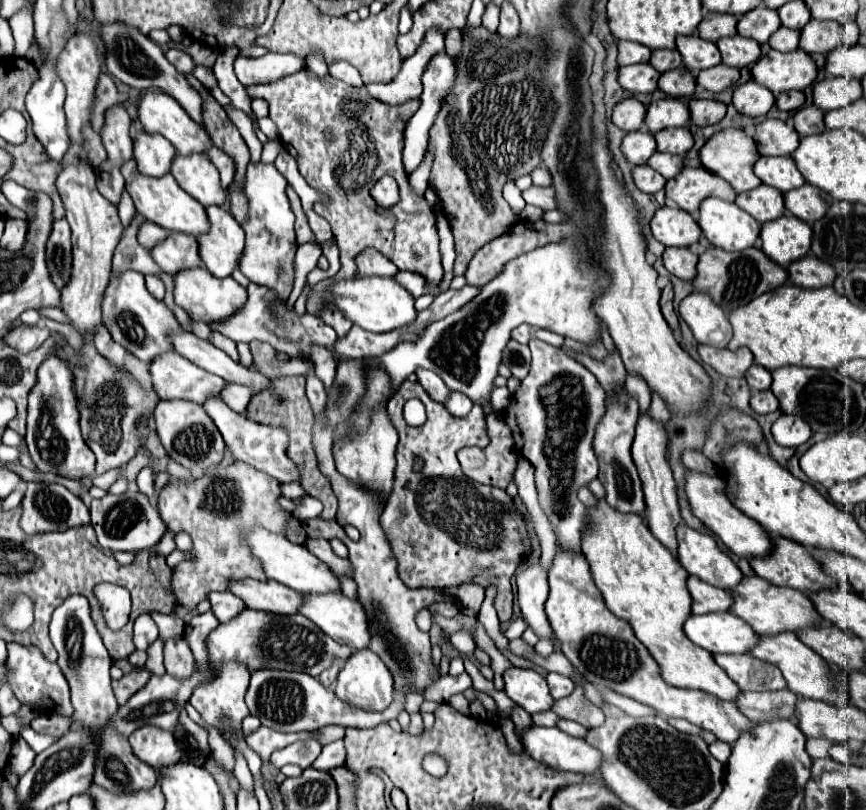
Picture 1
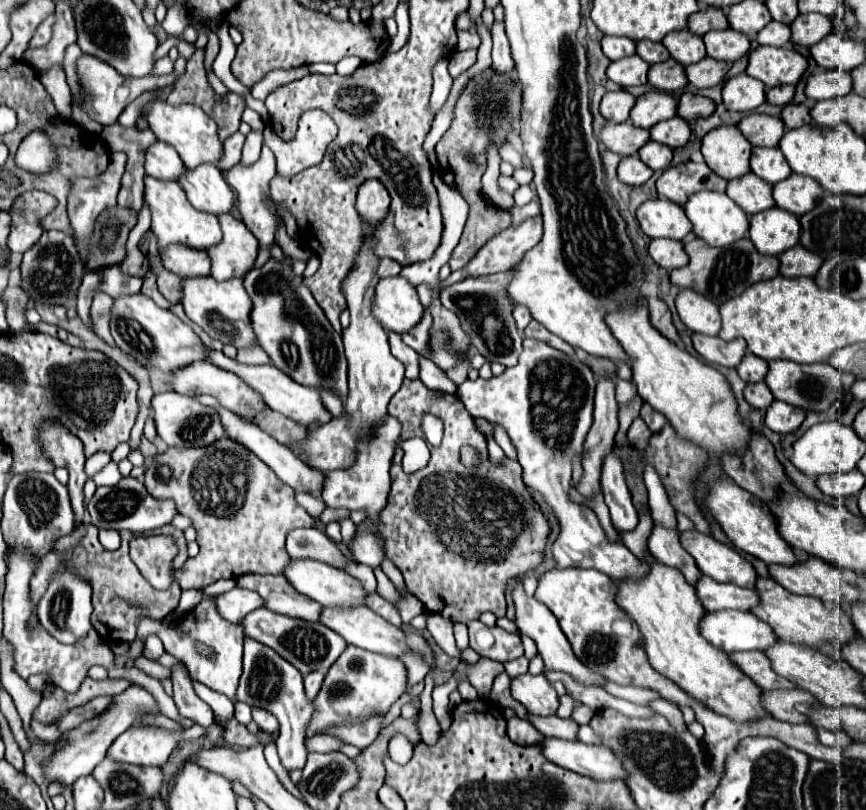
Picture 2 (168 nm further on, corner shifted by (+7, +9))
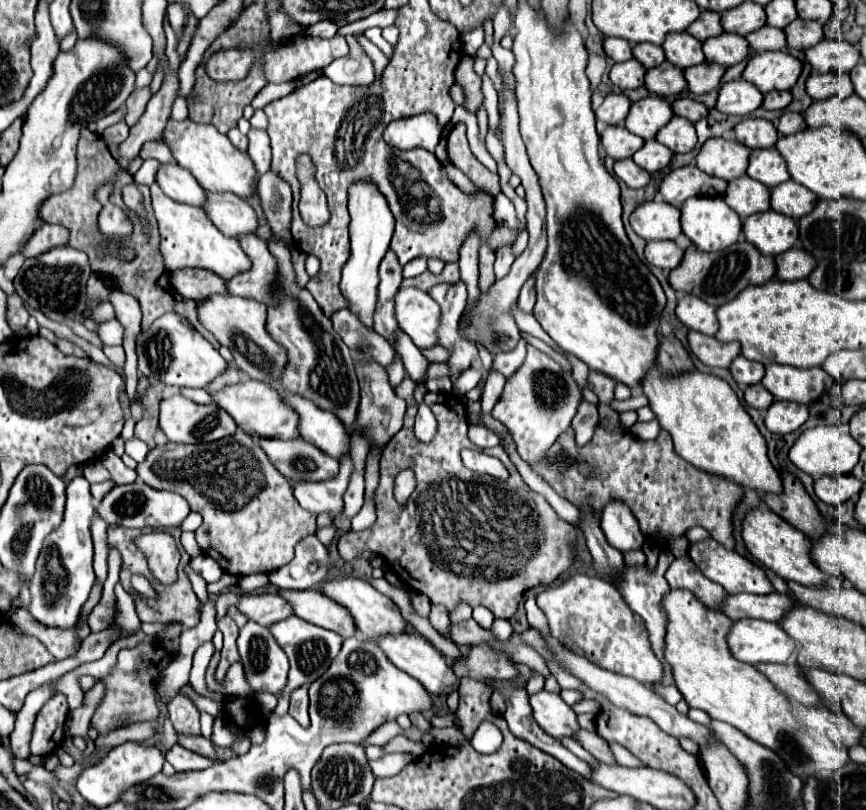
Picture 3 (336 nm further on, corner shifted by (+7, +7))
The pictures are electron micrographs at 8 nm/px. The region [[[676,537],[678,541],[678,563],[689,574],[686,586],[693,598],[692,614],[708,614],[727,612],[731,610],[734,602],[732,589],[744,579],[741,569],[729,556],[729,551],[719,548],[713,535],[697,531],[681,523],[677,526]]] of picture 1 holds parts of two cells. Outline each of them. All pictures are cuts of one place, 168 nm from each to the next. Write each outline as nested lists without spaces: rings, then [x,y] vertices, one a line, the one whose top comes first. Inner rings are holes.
[[[682,522],[677,526],[676,537],[678,541],[678,563],[686,569],[686,574],[689,576],[699,578],[702,582],[709,583],[710,586],[727,590],[732,590],[744,579],[741,569],[729,556],[729,551],[719,548],[711,533],[697,531]]]
[[[694,576],[688,577],[686,586],[693,598],[692,614],[704,615],[731,610],[734,602],[732,590],[710,586]]]

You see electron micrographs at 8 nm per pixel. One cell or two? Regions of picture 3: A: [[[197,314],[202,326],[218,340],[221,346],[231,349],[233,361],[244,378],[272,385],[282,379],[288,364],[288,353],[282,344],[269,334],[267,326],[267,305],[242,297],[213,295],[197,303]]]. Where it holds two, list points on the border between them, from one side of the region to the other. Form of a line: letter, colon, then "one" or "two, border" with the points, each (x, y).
A: one

